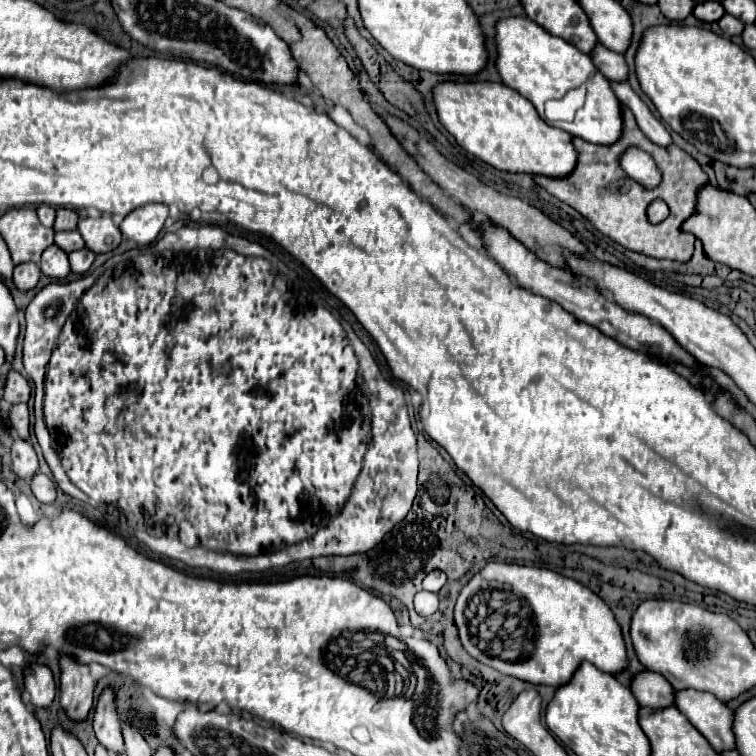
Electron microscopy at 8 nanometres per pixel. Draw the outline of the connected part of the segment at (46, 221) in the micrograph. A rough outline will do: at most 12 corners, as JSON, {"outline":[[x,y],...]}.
{"outline":[[43,204],[37,216],[43,226],[51,228],[55,220],[55,208]]}

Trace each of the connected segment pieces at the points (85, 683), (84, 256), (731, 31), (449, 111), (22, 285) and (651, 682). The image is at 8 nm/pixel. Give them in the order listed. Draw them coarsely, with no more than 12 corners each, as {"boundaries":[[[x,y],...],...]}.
{"boundaries":[[[65,656],[61,706],[73,722],[93,708],[89,668]],[[89,248],[69,254],[71,272],[85,274],[95,260]],[[725,14],[719,20],[719,28],[727,36],[743,32],[743,22]],[[441,82],[439,122],[497,170],[567,176],[571,134],[501,82]],[[19,264],[13,282],[19,290],[31,290],[41,278],[37,264]],[[657,672],[631,680],[641,706],[673,706],[673,688]]]}

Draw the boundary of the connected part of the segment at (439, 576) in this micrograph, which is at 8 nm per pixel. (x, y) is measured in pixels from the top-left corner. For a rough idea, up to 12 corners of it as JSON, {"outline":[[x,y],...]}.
{"outline":[[433,570],[425,576],[423,588],[439,592],[447,580],[445,572]]}

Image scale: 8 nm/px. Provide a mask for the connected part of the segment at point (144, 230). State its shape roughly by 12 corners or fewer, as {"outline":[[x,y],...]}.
{"outline":[[145,204],[125,216],[119,230],[137,244],[151,244],[169,210]]}

